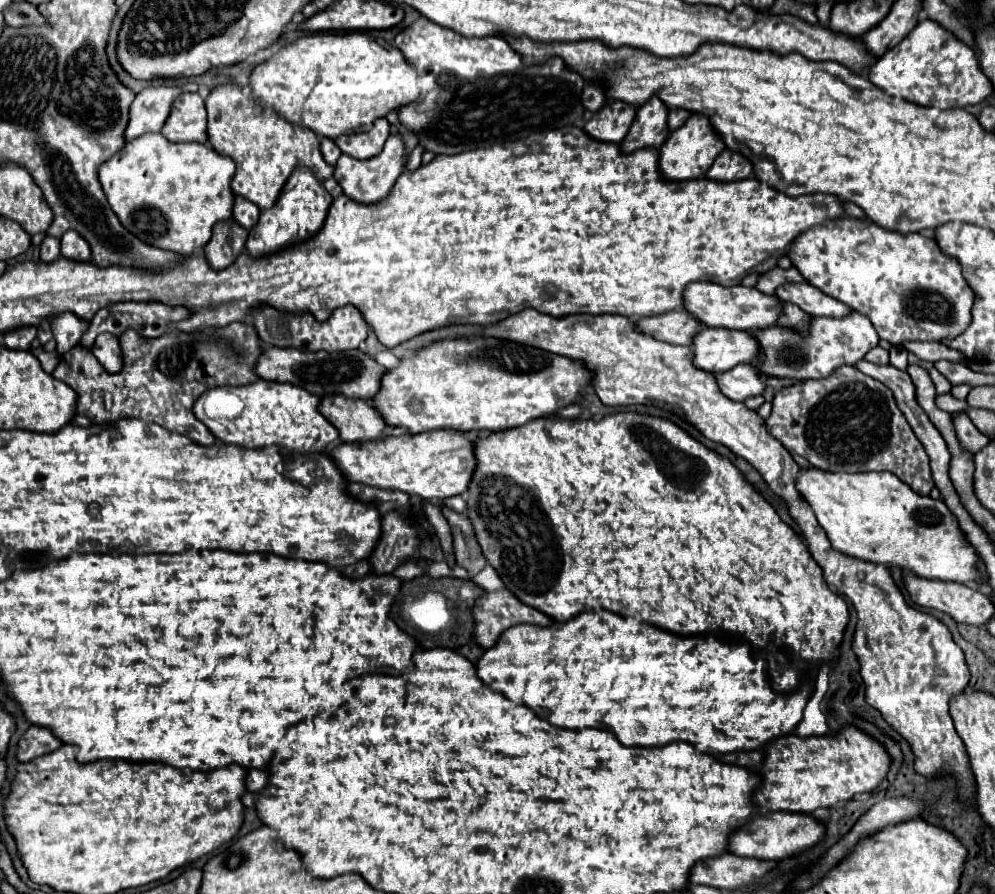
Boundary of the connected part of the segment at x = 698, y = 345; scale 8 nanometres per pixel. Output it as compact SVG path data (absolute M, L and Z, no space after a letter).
M700 328L690 350L694 366L712 374L758 358L758 342L752 334L728 328Z

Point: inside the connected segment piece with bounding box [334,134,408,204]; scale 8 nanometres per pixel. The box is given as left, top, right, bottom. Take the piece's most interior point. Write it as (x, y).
(367, 181)

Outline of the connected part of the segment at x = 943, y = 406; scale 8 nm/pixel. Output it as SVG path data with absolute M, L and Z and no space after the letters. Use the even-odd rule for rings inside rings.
M940 394L940 396L936 396L936 406L938 406L940 410L948 412L948 414L964 412L966 408L970 408L966 400L958 400L958 398L954 398L952 394Z

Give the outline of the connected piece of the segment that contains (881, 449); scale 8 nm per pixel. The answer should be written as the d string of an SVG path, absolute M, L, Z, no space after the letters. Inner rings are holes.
M842 366L828 378L796 382L776 392L766 428L786 450L796 452L820 470L888 470L922 496L934 488L928 454L896 406L890 388L854 366Z

